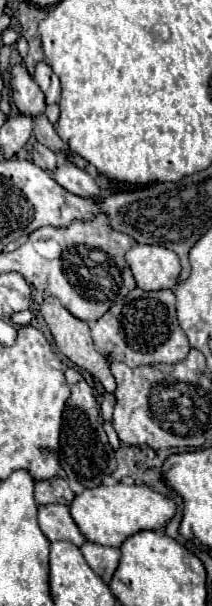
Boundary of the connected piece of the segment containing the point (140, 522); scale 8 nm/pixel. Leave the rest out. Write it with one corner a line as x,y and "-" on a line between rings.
117,482
115,486
97,486
91,490
83,490
79,496
75,496
69,508
75,524
89,542
97,542
103,546
121,546
123,540
133,536
135,532
165,528
167,522
173,518
177,504
175,500
155,492
145,484
127,486

